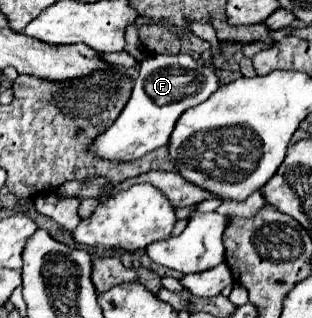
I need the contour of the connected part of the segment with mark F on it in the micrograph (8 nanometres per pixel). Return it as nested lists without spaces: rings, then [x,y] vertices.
[[[155,54],[141,60],[139,66],[141,72],[133,82],[133,92],[127,106],[123,108],[115,124],[107,132],[103,132],[91,146],[91,152],[95,152],[97,156],[115,162],[131,162],[155,148],[169,144],[171,132],[181,114],[205,102],[219,88],[215,70],[201,66],[189,54]]]

